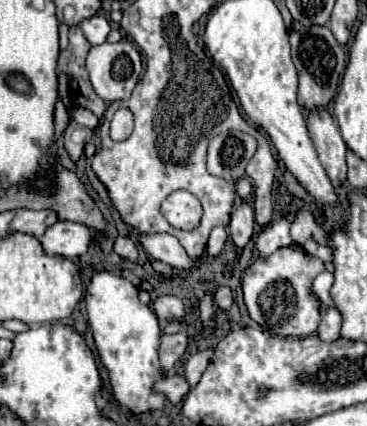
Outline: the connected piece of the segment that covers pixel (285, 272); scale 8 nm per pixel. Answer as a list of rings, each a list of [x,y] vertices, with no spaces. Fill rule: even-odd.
[[[281,247],[267,259],[255,259],[243,275],[245,305],[253,321],[263,329],[279,337],[305,337],[313,335],[321,321],[321,301],[313,293],[313,279],[323,271],[323,261],[309,255],[305,249],[295,251],[293,247]]]

